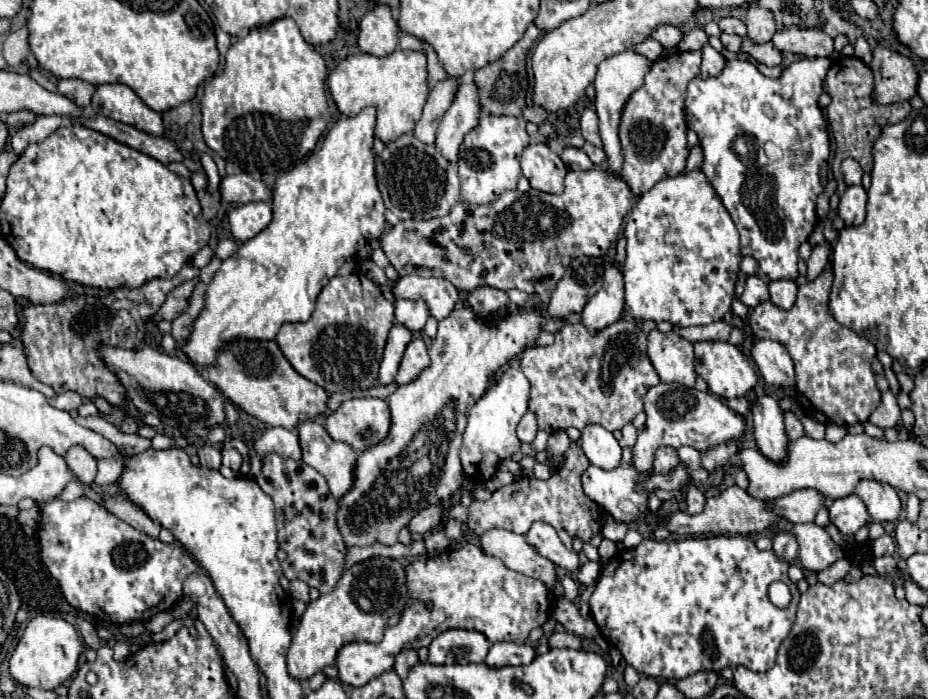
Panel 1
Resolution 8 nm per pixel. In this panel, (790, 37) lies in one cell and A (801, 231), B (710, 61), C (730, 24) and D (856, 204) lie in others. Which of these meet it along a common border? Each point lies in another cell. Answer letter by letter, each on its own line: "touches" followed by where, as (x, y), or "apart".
A: touches (816, 57)
B: apart
C: apart
D: apart

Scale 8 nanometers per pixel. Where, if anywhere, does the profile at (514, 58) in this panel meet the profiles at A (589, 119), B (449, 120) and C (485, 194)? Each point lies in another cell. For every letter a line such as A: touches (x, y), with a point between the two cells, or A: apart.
A: apart
B: touches (478, 93)
C: touches (501, 114)

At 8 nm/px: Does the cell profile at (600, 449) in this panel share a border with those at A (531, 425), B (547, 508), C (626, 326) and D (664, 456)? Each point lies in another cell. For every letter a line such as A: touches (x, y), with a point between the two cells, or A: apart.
A: apart
B: touches (583, 452)
C: touches (598, 424)
D: apart

